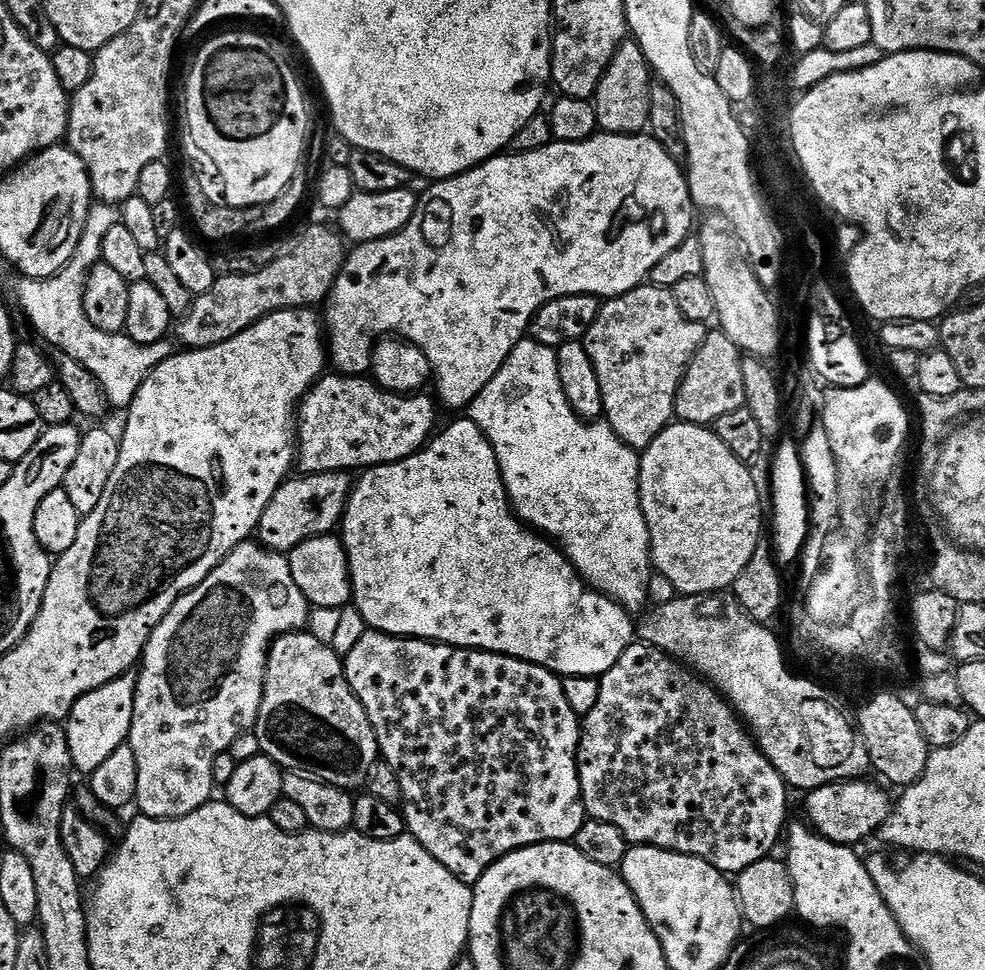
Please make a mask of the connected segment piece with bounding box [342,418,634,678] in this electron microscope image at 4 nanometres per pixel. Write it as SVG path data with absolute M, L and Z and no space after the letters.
M471 418L456 420L444 433L433 435L427 445L410 458L393 464L380 464L367 469L361 480L355 481L342 519L342 539L348 555L348 574L352 582L352 600L361 612L369 629L388 636L402 636L413 640L430 640L451 644L453 648L479 648L482 652L498 652L555 672L557 676L594 676L607 674L634 643L634 620L617 600L595 592L584 583L573 564L547 536L531 529L515 512L508 500L508 491L498 466L498 458L482 430Z

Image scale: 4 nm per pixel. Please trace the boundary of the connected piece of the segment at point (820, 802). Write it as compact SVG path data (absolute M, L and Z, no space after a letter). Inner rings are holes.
M857 778L811 789L804 800L807 823L830 842L857 846L856 844L862 843L867 836L875 837L892 813L894 800L893 797L888 797L889 789L884 788L871 784L868 778Z

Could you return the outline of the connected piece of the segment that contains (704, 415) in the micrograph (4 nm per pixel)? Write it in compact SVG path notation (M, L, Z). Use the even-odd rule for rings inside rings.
M719 330L709 331L689 362L680 383L676 395L675 419L685 424L712 426L718 418L722 418L722 414L730 414L730 410L745 407L742 364L740 348L730 342L728 335Z

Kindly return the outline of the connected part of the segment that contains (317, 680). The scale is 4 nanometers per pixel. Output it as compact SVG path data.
M308 630L288 632L278 637L268 649L264 697L254 731L261 753L279 764L281 769L311 776L313 780L339 788L363 789L370 778L370 766L381 759L374 726L370 726L370 718L346 678L343 659L331 644L323 644Z

